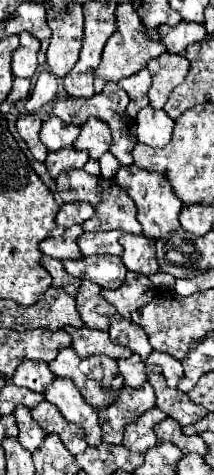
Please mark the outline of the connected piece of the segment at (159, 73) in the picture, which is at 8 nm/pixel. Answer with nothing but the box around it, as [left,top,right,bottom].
[148,53,190,109]

